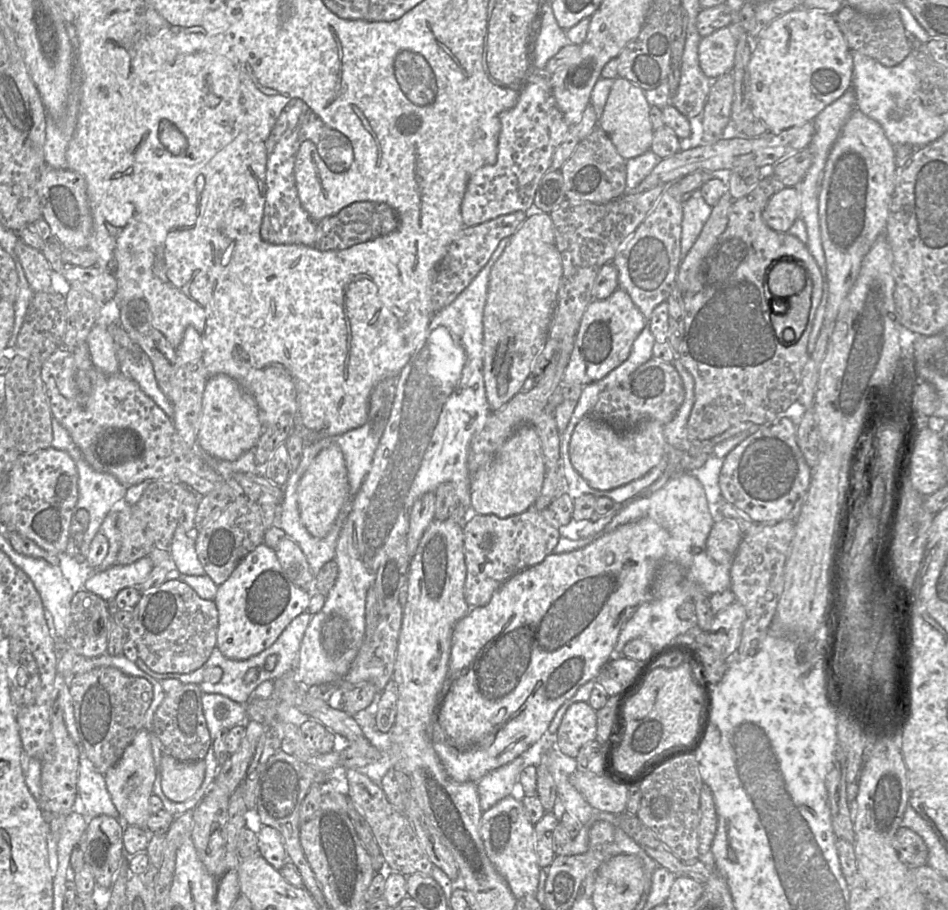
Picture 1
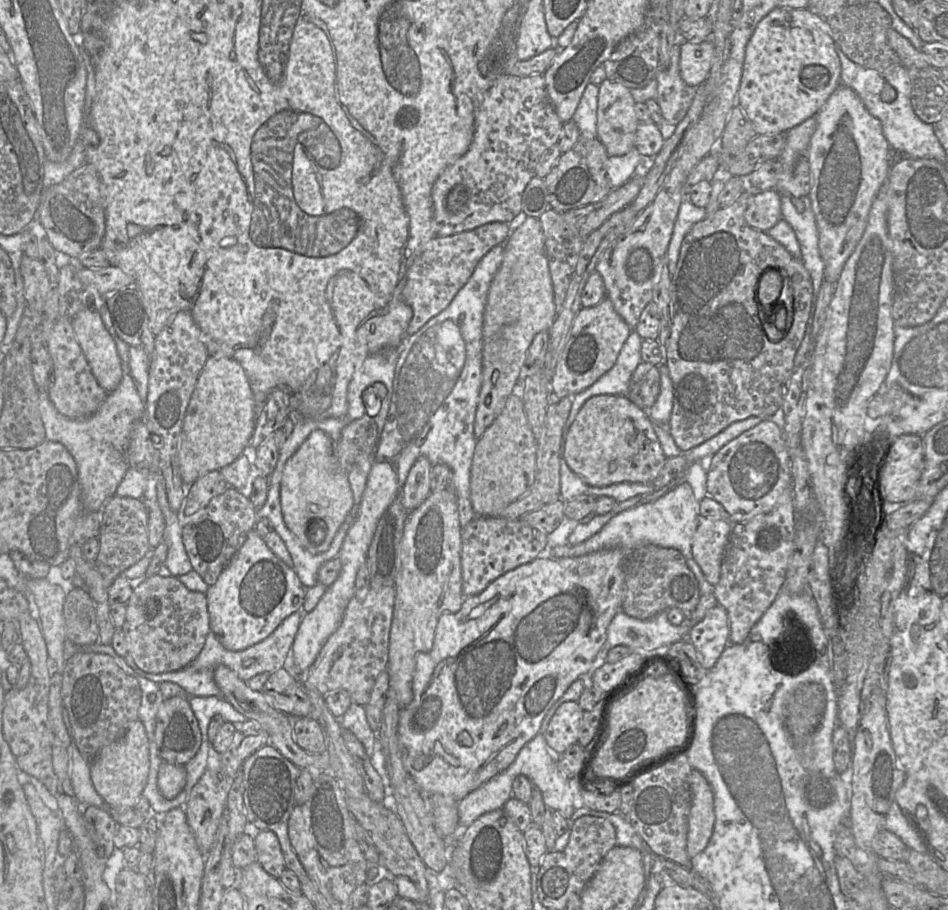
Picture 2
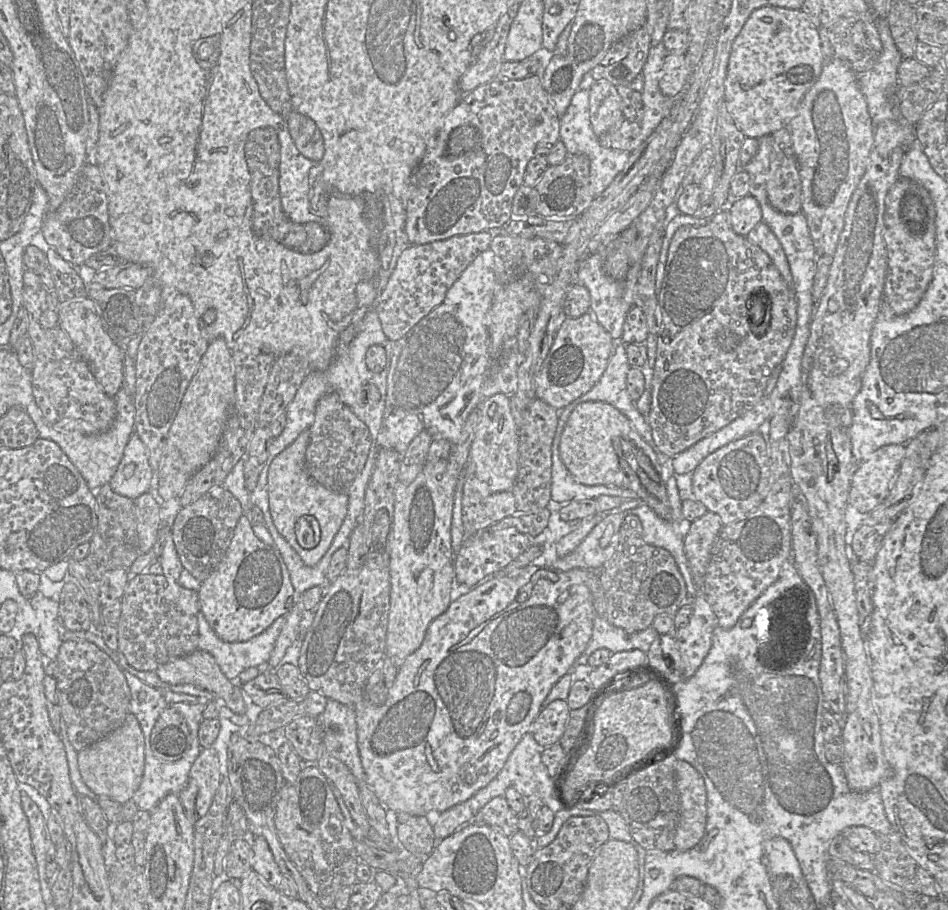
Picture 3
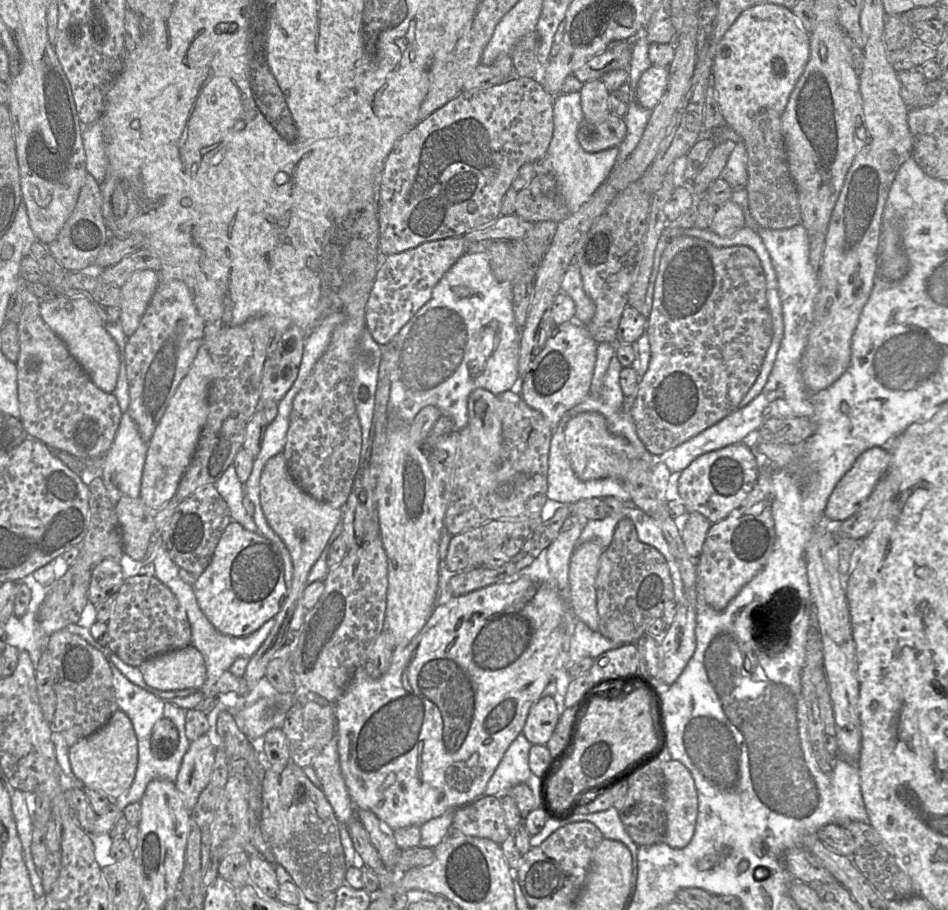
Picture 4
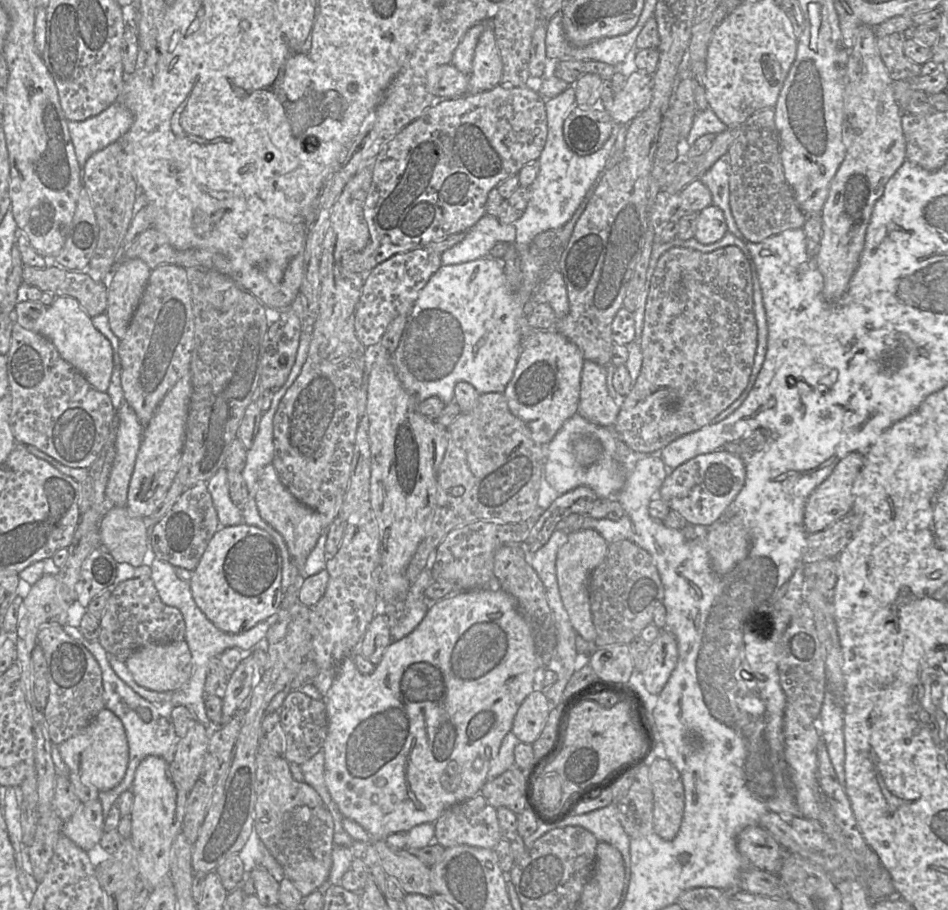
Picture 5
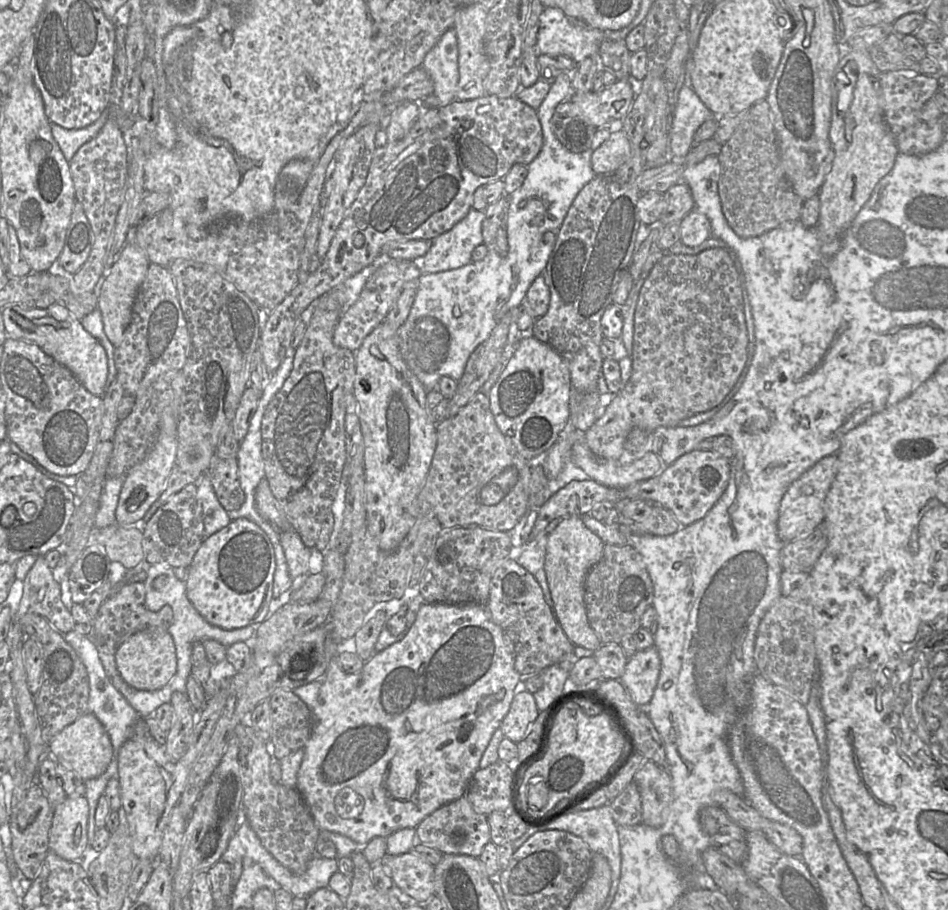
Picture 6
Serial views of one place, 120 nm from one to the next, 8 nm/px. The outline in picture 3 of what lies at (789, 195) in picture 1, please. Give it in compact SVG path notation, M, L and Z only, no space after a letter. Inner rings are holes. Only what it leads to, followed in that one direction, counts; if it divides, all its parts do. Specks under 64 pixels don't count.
M751 195L730 201L727 205L732 229L746 236L754 227L762 223L762 210L756 198Z

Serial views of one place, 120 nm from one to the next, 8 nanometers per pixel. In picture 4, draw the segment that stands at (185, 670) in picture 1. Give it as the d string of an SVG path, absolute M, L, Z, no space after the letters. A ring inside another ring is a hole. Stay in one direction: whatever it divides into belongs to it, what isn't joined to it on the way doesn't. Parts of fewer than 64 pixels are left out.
M155 576L126 578L119 589L107 622L107 647L126 664L139 667L146 660L191 644L186 610L173 592Z

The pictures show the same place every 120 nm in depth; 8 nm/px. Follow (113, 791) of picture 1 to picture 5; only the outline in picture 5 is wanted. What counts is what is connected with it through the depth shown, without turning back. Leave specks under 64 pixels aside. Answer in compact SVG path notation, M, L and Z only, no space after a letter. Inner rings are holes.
M106 708L98 713L86 729L59 744L58 747L61 757L70 771L77 774L84 784L93 786L100 792L115 788L126 774L129 763L129 746L125 728L121 719Z

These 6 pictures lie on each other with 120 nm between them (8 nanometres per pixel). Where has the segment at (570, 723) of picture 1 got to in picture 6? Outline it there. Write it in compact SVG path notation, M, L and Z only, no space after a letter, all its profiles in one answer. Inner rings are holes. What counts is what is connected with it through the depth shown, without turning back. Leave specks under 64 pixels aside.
M520 687L499 728L505 738L518 743L528 735L539 713L533 694L527 692L524 687Z

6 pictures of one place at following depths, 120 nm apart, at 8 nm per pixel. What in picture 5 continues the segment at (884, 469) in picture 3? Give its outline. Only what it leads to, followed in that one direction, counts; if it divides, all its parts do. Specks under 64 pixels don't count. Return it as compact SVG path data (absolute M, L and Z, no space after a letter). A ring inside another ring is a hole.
M854 452L840 460L832 473L809 495L804 511L807 533L822 531L852 511L853 484L864 464L865 452Z

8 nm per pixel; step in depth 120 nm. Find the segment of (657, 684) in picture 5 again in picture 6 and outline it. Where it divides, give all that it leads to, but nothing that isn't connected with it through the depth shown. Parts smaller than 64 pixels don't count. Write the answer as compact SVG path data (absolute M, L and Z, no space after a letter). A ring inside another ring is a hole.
M654 646L637 651L628 658L620 681L635 704L642 706L650 702L659 678L660 666L659 653Z

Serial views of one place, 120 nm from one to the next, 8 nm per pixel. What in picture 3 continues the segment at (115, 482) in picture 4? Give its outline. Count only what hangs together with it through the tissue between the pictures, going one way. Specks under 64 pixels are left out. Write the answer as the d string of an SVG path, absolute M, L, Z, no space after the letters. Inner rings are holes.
M136 433L129 438L115 475L109 482L111 490L135 500L153 487L153 470L148 452Z

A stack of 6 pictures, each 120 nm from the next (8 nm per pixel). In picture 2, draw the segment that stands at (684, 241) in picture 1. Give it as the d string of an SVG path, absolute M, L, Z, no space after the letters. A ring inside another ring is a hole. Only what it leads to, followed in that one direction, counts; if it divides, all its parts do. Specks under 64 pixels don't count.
M684 196L667 250L667 263L670 275L676 267L684 237L694 224L706 217L707 211L705 208L695 206L691 203L689 197Z

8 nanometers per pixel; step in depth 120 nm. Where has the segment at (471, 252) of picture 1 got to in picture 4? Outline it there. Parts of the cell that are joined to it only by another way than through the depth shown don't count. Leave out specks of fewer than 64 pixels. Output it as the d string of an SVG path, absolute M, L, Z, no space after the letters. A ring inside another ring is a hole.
M451 237L383 256L365 306L365 328L380 346L390 343L430 300L433 288L457 260L467 253L468 246L465 237Z

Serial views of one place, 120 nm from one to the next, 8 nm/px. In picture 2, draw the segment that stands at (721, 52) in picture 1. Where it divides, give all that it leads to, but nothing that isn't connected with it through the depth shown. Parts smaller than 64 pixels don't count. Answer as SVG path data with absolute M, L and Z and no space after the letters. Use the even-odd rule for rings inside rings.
M709 39L698 43L683 43L680 53L680 75L685 83L690 86L703 84L710 74L714 55L714 45Z

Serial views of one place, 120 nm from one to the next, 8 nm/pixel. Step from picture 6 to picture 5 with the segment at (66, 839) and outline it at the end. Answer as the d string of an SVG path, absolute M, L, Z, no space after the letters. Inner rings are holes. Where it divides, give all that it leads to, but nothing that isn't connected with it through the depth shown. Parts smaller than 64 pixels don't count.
M91 800L64 821L61 834L69 838L85 851L89 851L99 844L104 834L104 812L99 800Z

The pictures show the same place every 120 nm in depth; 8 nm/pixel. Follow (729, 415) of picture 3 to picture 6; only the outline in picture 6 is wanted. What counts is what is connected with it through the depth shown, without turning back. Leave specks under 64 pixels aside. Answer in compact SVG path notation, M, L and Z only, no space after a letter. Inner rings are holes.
M713 248L696 255L667 255L652 268L639 294L634 317L634 334L632 346L632 371L628 382L605 407L603 414L583 433L587 447L598 457L606 460L618 460L623 452L628 433L639 428L652 432L658 427L677 427L680 421L695 414L726 404L739 390L748 371L749 337L744 314L743 276L737 258L727 248Z

